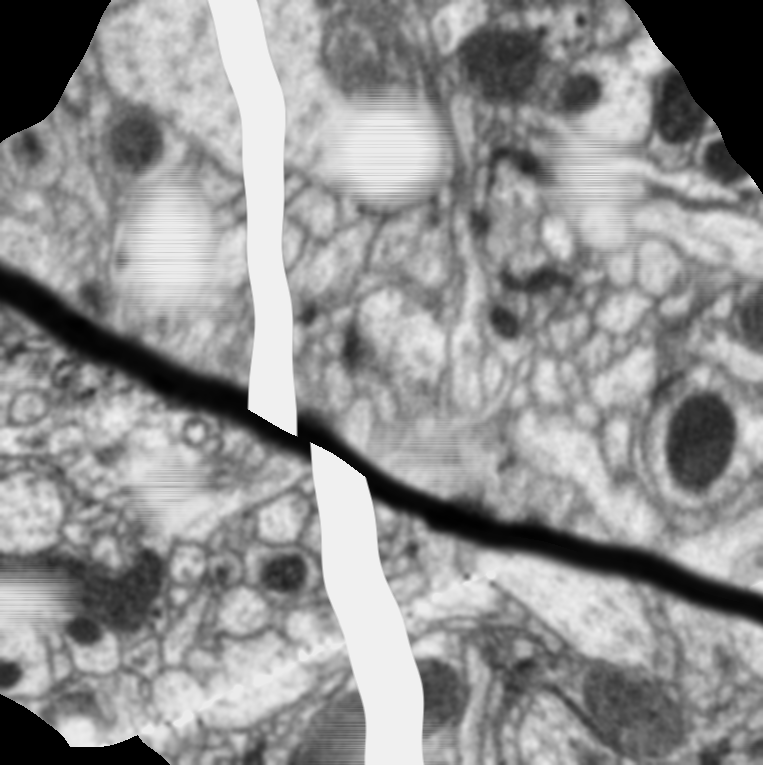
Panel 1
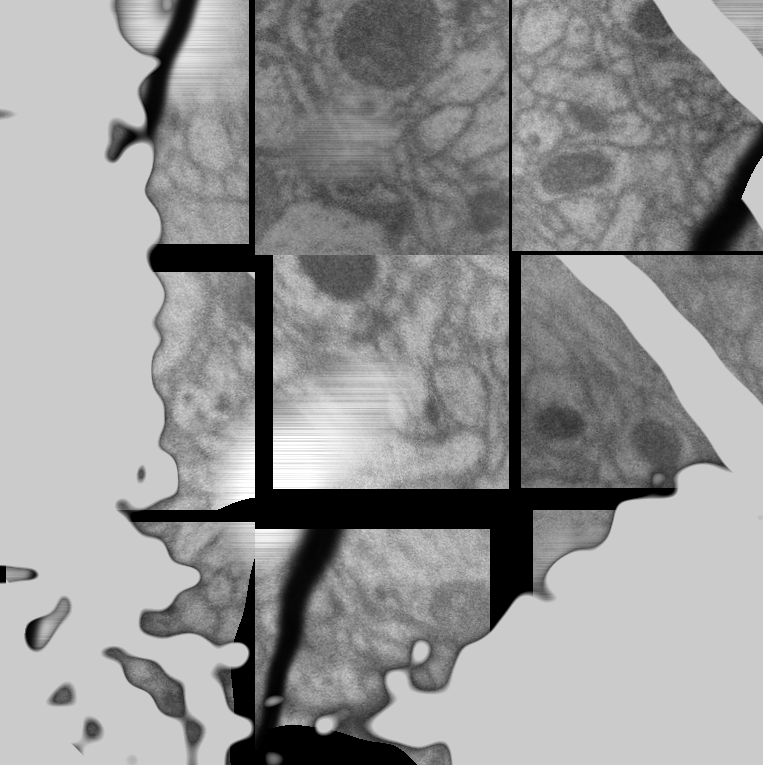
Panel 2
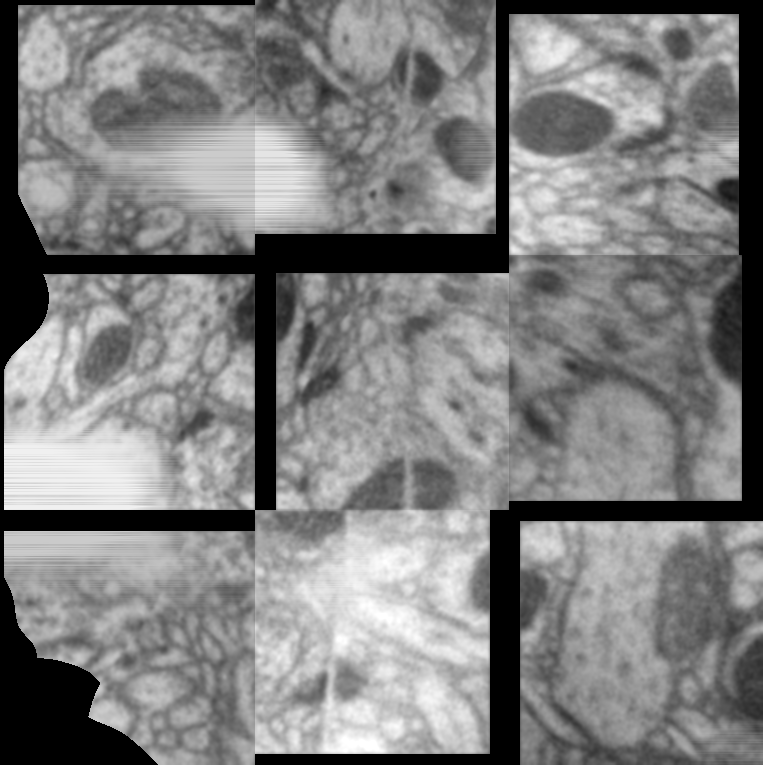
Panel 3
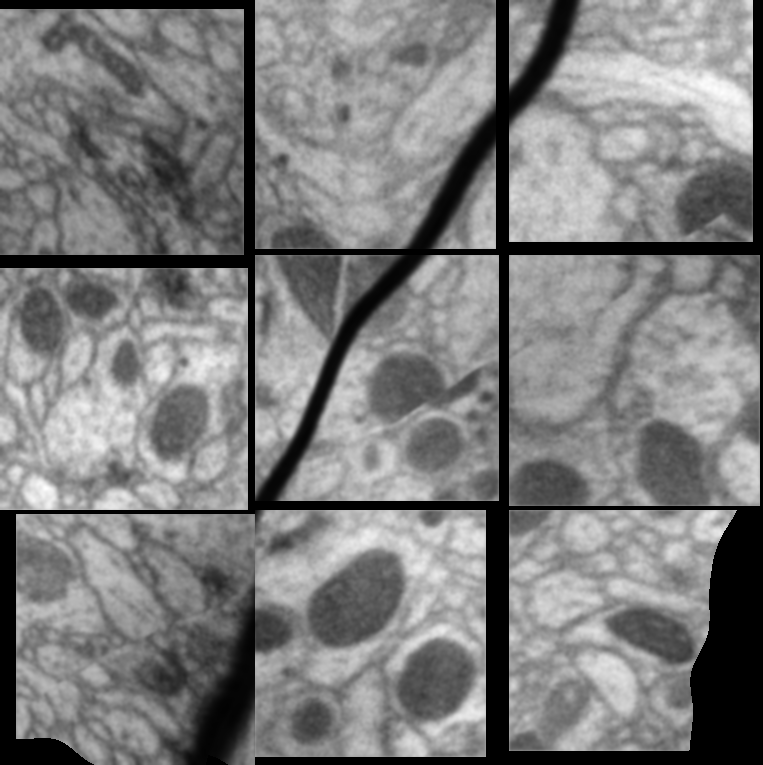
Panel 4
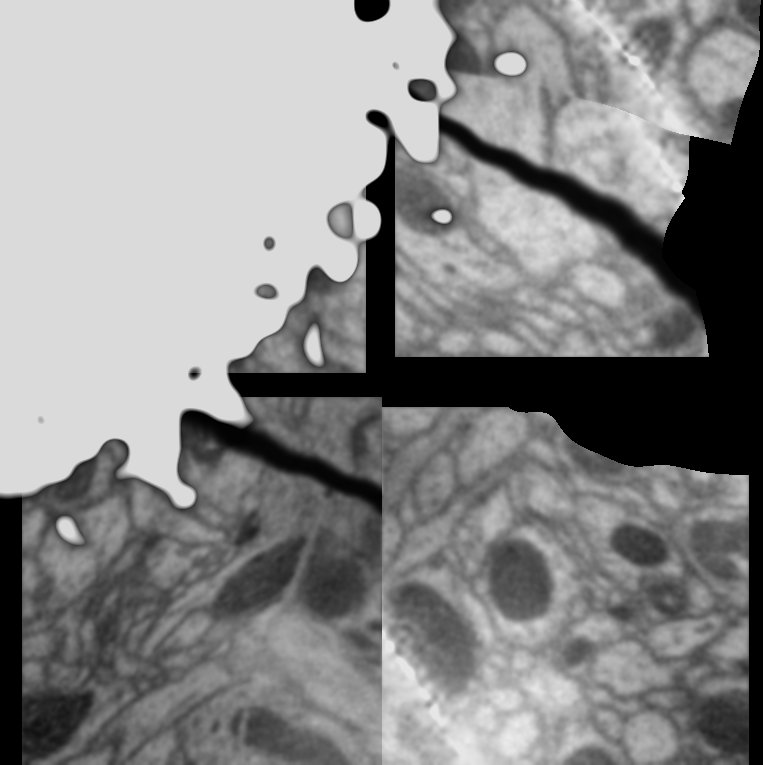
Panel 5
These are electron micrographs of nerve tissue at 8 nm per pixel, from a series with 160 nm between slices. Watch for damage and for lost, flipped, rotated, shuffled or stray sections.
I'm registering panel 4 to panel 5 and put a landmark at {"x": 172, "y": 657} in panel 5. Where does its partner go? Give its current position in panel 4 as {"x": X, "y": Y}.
{"x": 261, "y": 177}

